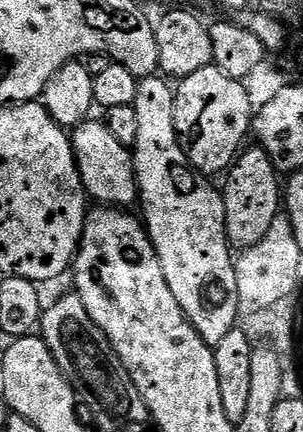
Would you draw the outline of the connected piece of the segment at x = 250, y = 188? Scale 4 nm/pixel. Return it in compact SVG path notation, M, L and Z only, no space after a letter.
M250 146L235 158L233 167L225 176L226 187L221 188L226 214L226 237L238 249L245 249L263 241L272 221L280 216L280 208L284 203L284 187L281 182L278 184L278 168L263 147Z

